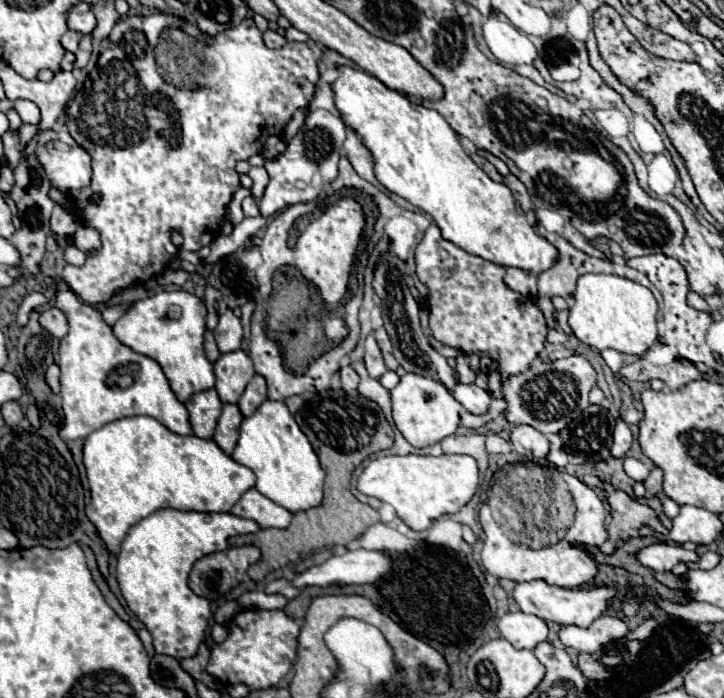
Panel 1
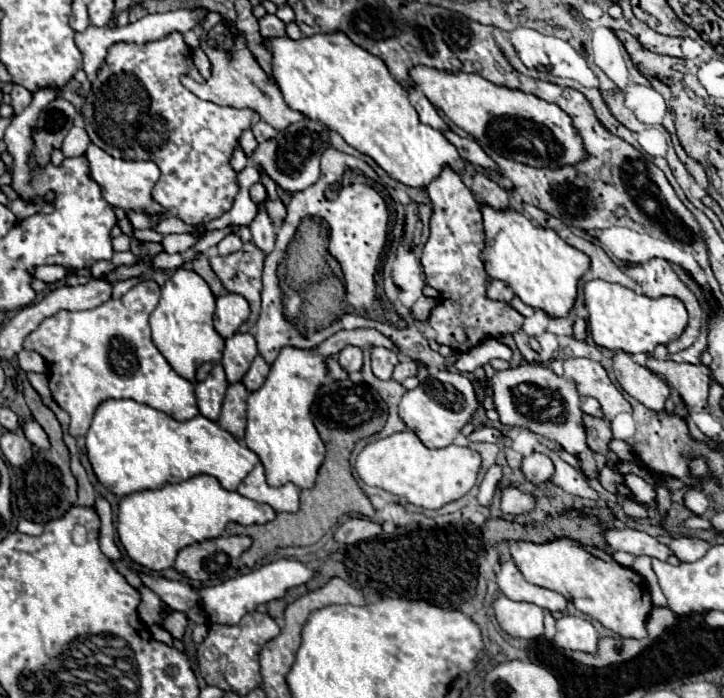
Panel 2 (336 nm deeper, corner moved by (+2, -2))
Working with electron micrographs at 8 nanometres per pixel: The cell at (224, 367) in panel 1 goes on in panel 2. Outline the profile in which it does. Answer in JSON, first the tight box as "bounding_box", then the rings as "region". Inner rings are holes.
{"bounding_box":[222,333,258,383],"region":[[[236,333],[226,339],[226,349],[222,357],[222,365],[230,383],[242,381],[252,359],[258,355],[256,339],[250,333]]]}

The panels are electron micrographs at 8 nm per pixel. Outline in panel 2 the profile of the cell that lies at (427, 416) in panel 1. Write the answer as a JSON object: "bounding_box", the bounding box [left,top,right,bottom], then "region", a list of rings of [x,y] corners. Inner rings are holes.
{"bounding_box":[400,371,478,447],"region":[[[438,371],[438,377],[428,377],[414,391],[406,391],[400,401],[400,417],[426,447],[448,447],[458,437],[460,429],[472,421],[478,409],[478,395],[468,377],[458,371]]]}

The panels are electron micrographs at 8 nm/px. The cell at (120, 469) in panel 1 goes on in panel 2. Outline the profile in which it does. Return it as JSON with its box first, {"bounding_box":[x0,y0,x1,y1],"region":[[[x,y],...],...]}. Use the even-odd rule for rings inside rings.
{"bounding_box":[86,399,258,495],"region":[[[106,399],[98,405],[86,433],[86,451],[94,473],[114,495],[158,489],[200,473],[212,475],[224,489],[236,491],[240,481],[258,463],[256,453],[238,443],[230,433],[224,433],[216,421],[208,421],[204,415],[176,421],[132,399]]]}

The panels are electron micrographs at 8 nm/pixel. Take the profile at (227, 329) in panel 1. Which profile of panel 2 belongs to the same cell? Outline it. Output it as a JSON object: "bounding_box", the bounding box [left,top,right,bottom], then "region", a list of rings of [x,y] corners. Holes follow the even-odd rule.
{"bounding_box":[214,293,250,339],"region":[[[226,293],[226,295],[220,295],[220,297],[216,299],[214,327],[216,327],[216,331],[218,331],[224,339],[228,339],[228,337],[232,337],[232,335],[238,331],[238,325],[242,325],[242,323],[248,319],[248,315],[250,315],[250,305],[248,305],[248,301],[246,301],[244,297],[240,297],[238,293]]]}

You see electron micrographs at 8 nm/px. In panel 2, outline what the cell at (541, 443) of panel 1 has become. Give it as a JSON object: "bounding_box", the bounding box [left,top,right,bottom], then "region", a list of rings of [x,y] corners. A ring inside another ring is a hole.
{"bounding_box":[522,453,554,485],"region":[[[532,453],[530,457],[524,457],[522,473],[530,483],[540,485],[540,483],[546,483],[554,475],[554,465],[546,455]]]}

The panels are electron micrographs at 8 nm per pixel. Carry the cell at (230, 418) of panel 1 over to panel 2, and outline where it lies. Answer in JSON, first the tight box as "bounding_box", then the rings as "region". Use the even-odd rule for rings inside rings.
{"bounding_box":[218,383,248,439],"region":[[[242,383],[230,385],[228,393],[224,397],[222,403],[222,413],[218,419],[218,425],[222,429],[226,429],[228,433],[232,433],[236,439],[244,437],[244,429],[246,429],[246,399],[248,399],[248,391],[244,389]]]}

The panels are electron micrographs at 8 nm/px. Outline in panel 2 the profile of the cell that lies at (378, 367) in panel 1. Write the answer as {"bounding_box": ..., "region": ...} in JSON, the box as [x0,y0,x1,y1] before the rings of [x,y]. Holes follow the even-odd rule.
{"bounding_box":[372,347,398,379],"region":[[[372,347],[372,371],[378,379],[390,379],[398,365],[398,353],[384,347]]]}

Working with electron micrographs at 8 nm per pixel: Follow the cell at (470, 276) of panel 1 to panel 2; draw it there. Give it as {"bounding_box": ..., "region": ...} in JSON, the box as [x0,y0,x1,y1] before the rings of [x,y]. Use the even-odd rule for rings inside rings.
{"bounding_box":[422,167,524,353],"region":[[[444,167],[440,177],[436,177],[426,191],[434,205],[434,215],[430,219],[430,239],[422,253],[422,267],[426,273],[426,283],[440,291],[440,303],[428,319],[438,335],[436,341],[464,353],[488,337],[516,333],[522,329],[524,317],[508,303],[490,301],[486,297],[486,271],[480,259],[486,243],[482,213],[460,173]],[[462,331],[466,335],[464,341]]]}

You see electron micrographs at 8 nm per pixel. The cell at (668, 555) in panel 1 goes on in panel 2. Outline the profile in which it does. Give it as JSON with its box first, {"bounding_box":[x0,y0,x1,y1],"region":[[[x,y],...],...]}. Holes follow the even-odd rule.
{"bounding_box":[602,529,672,561],"region":[[[604,529],[602,533],[604,541],[618,551],[626,551],[632,555],[648,555],[648,557],[656,557],[660,561],[666,561],[672,551],[658,543],[656,537],[650,537],[644,531],[636,531],[636,529]]]}

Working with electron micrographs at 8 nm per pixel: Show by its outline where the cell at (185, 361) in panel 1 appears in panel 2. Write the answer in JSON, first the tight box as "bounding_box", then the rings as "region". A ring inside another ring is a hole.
{"bounding_box":[150,269,224,381],"region":[[[176,269],[174,275],[164,283],[162,287],[162,295],[160,295],[160,303],[158,307],[152,311],[150,315],[150,327],[152,327],[152,341],[156,345],[156,349],[166,357],[166,361],[172,365],[172,369],[176,373],[180,373],[182,377],[186,377],[188,381],[194,381],[194,373],[202,363],[218,363],[224,351],[224,339],[220,337],[220,333],[216,333],[212,317],[214,317],[214,293],[212,289],[208,289],[208,283],[196,275],[190,269]]]}

